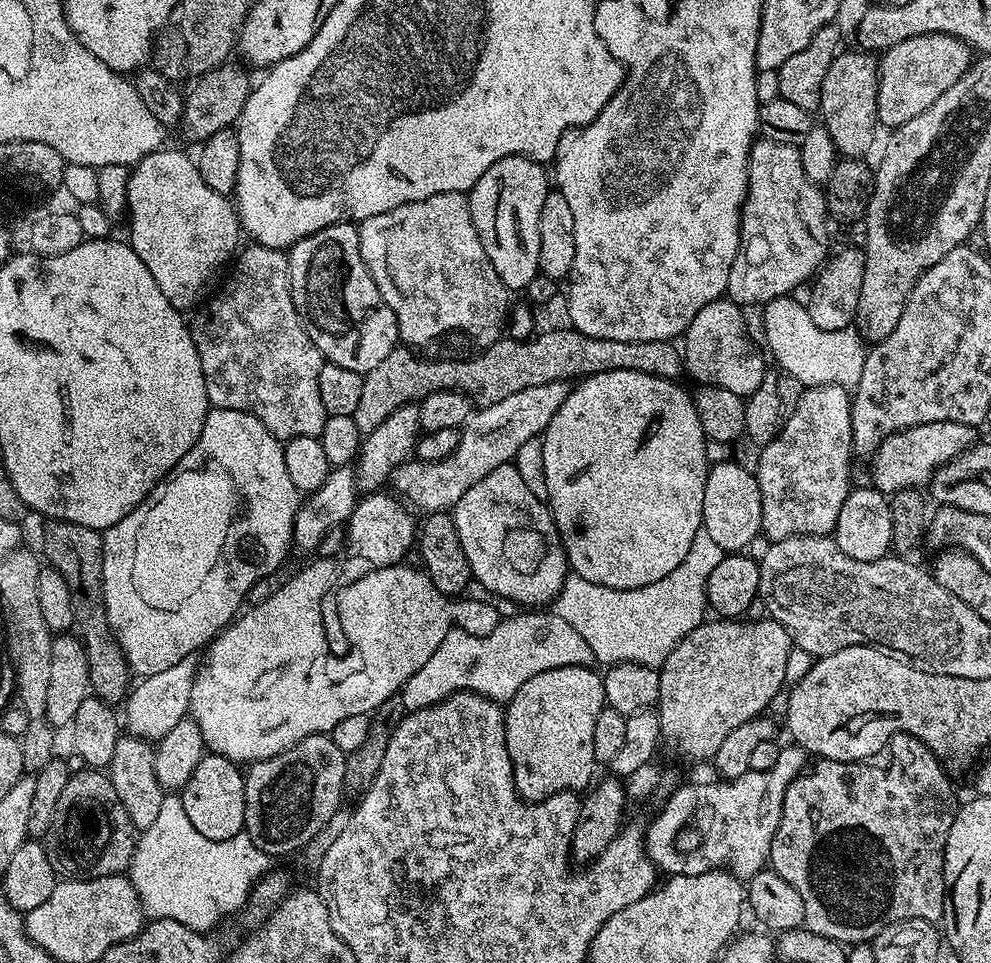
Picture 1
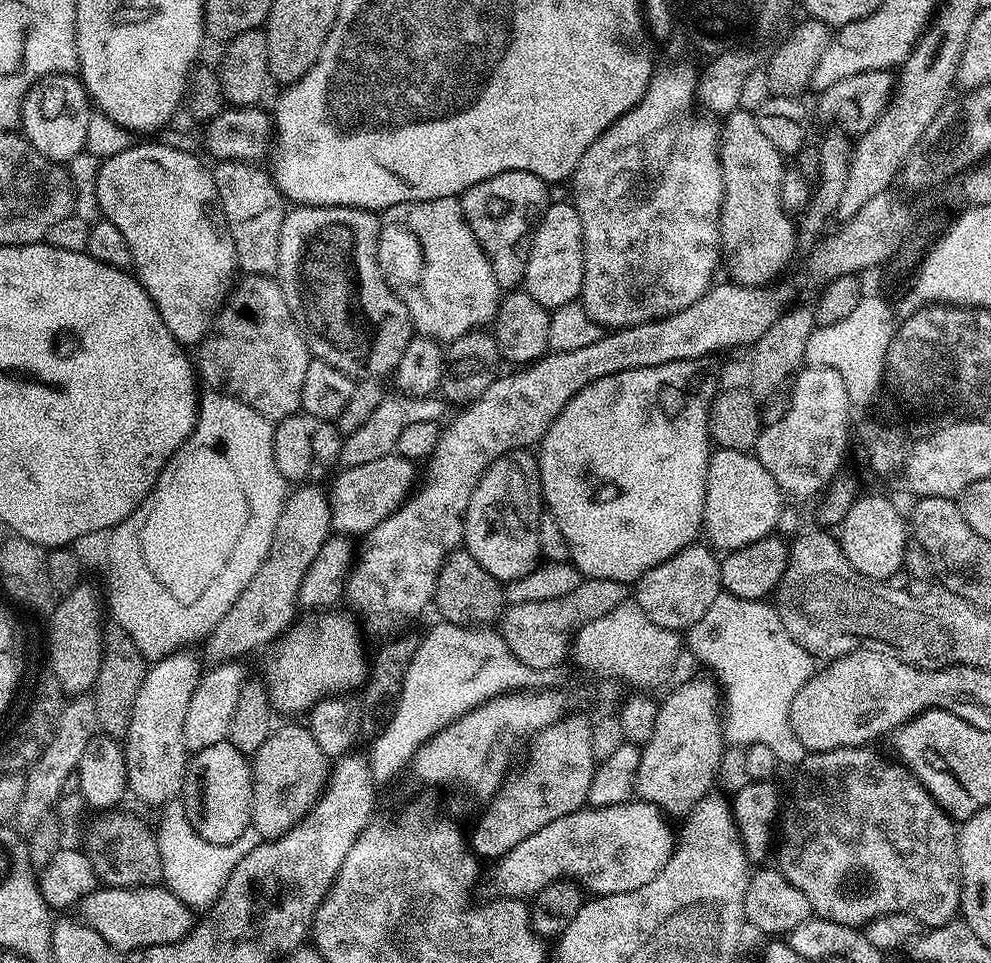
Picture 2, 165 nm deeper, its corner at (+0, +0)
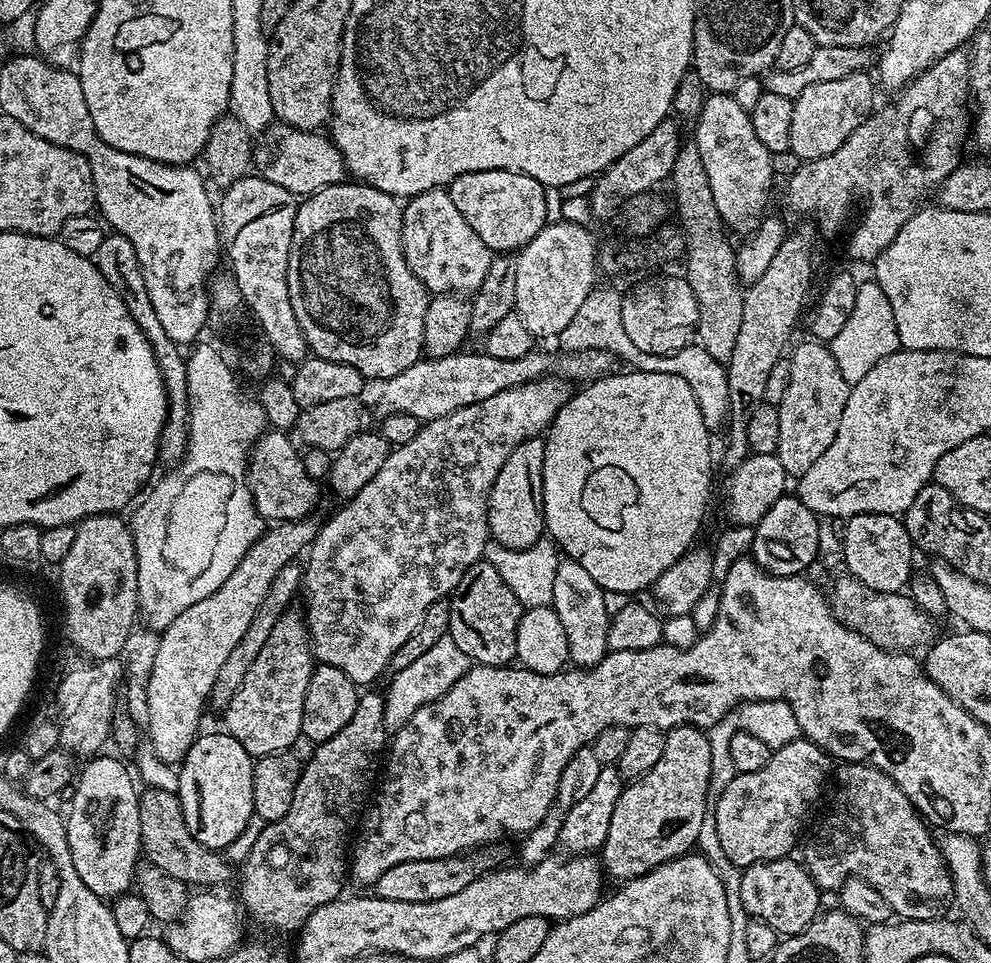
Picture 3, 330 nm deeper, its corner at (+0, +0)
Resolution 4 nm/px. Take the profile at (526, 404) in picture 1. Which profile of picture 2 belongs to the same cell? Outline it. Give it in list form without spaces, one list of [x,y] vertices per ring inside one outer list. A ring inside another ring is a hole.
[[[393,454],[382,458],[374,458],[374,462],[362,462],[362,466],[345,467],[340,470],[344,472],[338,473],[332,488],[327,489],[333,529],[337,533],[353,538],[363,537],[364,533],[374,530],[374,526],[381,524],[395,508],[400,507],[408,499],[418,480],[418,468],[417,472],[416,468],[417,465],[413,461]]]

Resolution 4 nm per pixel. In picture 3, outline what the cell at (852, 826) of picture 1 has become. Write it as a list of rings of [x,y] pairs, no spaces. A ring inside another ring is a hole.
[[[841,763],[836,772],[836,781],[832,784],[832,801],[828,804],[828,813],[820,820],[816,833],[803,841],[805,870],[814,878],[821,890],[839,890],[851,876],[862,878],[890,902],[893,913],[901,920],[939,920],[949,915],[948,907],[953,907],[954,886],[948,867],[944,864],[944,855],[940,853],[937,837],[932,837],[929,827],[916,807],[902,794],[902,790],[882,770],[869,764]]]

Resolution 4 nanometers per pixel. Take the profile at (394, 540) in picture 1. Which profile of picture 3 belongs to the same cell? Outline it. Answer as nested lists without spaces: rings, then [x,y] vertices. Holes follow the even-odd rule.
[[[289,610],[274,622],[274,630],[270,630],[270,638],[266,638],[258,658],[250,662],[242,686],[238,686],[234,698],[230,698],[227,708],[223,709],[223,731],[242,742],[254,758],[289,751],[302,735],[302,706],[313,667],[312,642],[308,639],[305,617]]]

